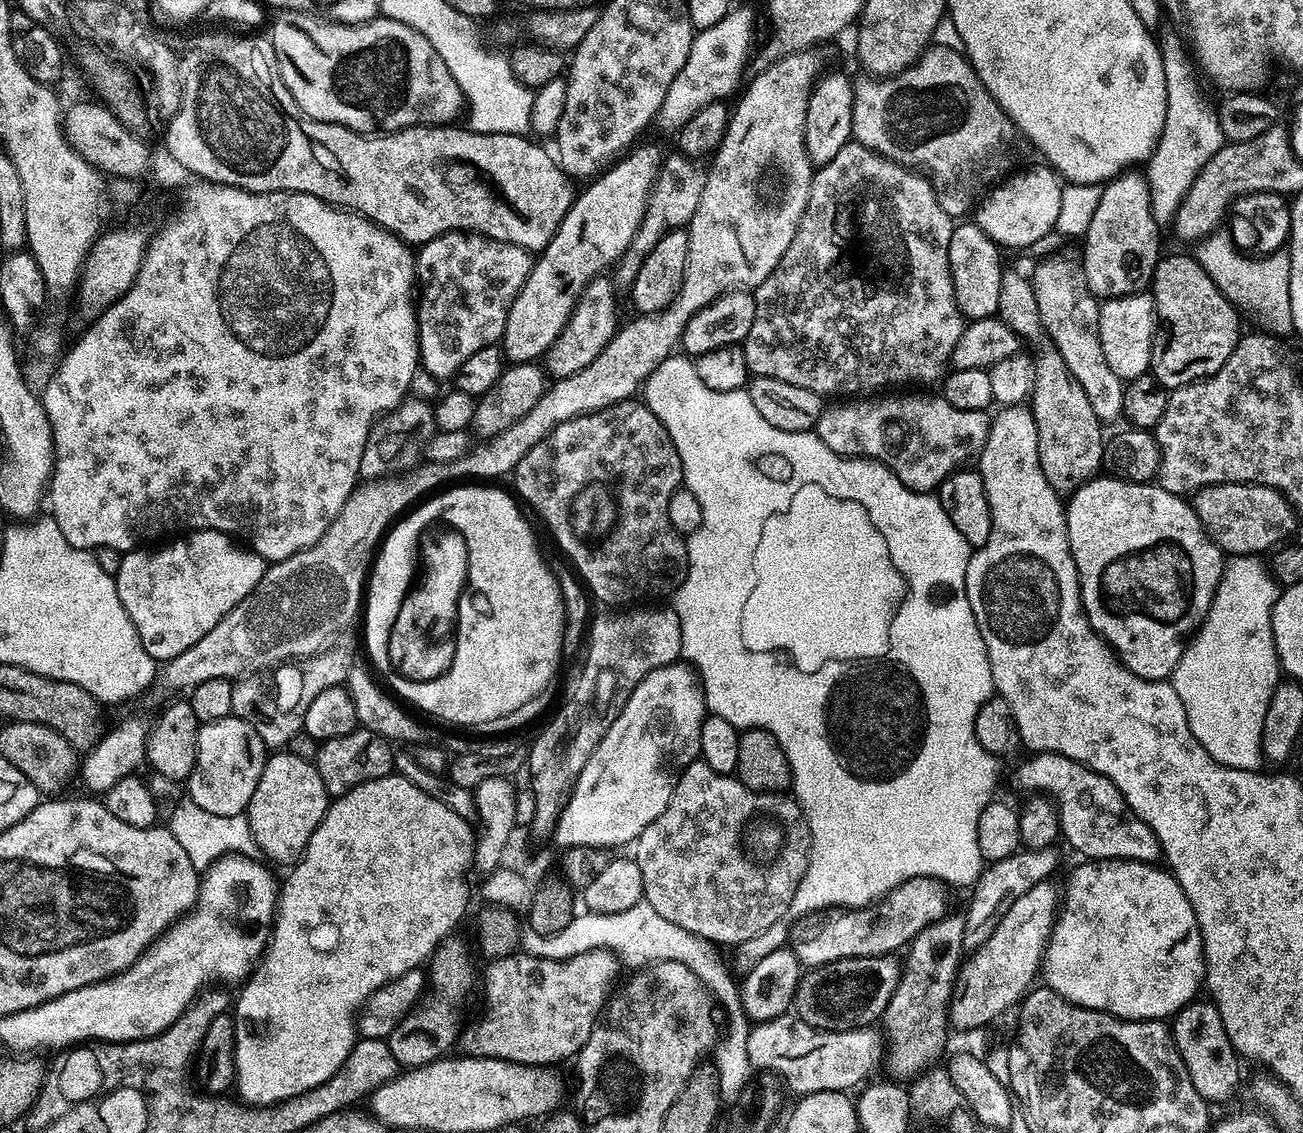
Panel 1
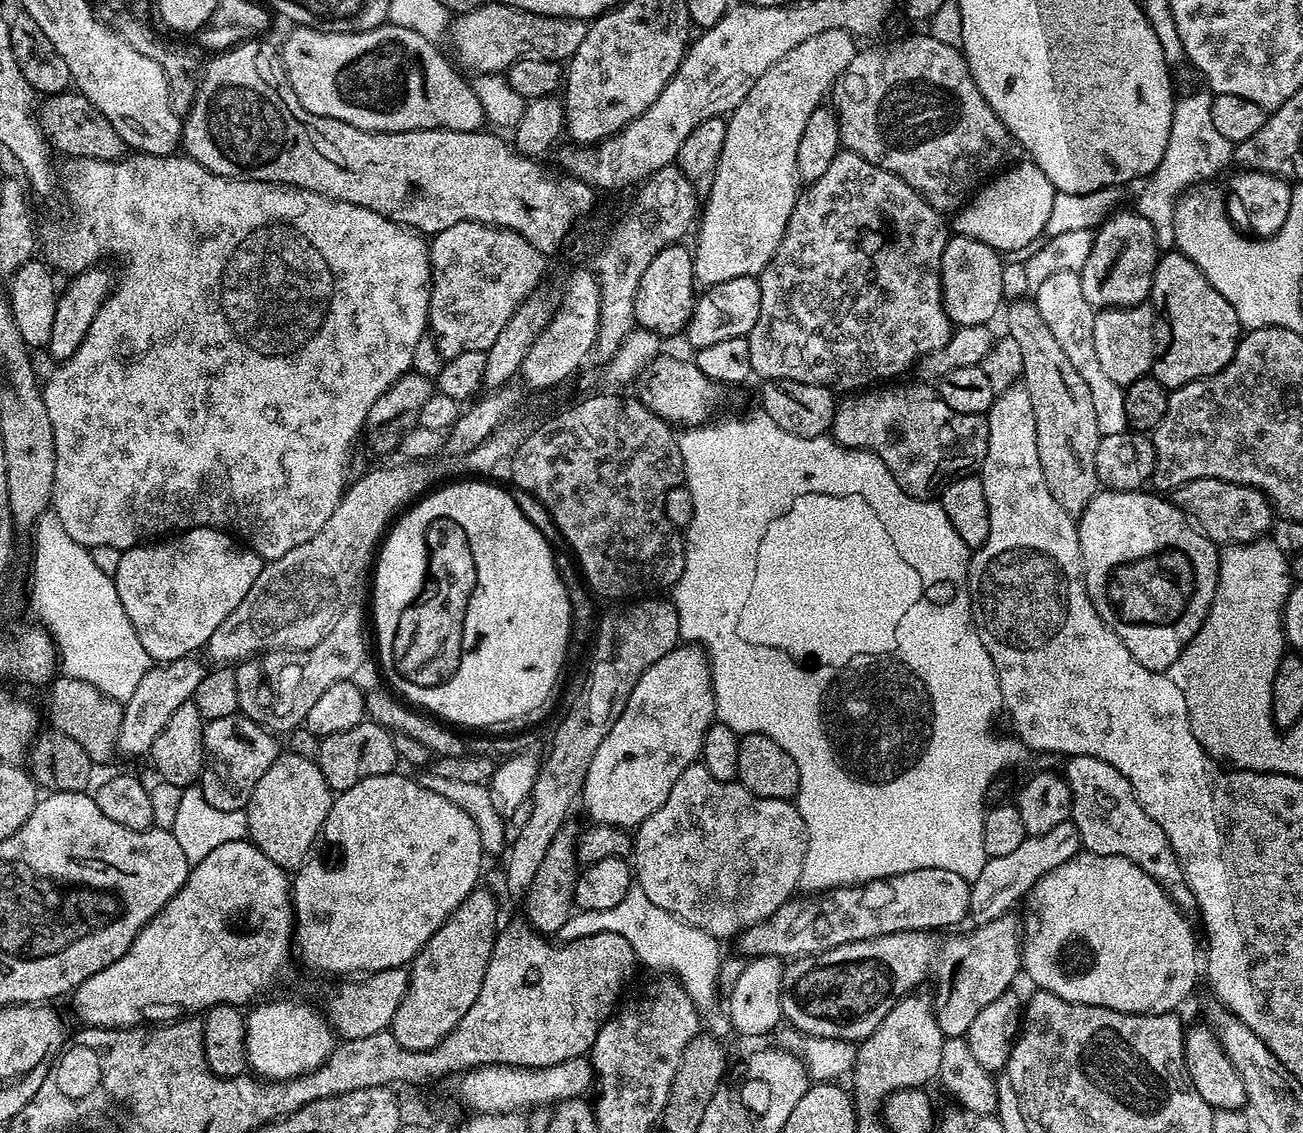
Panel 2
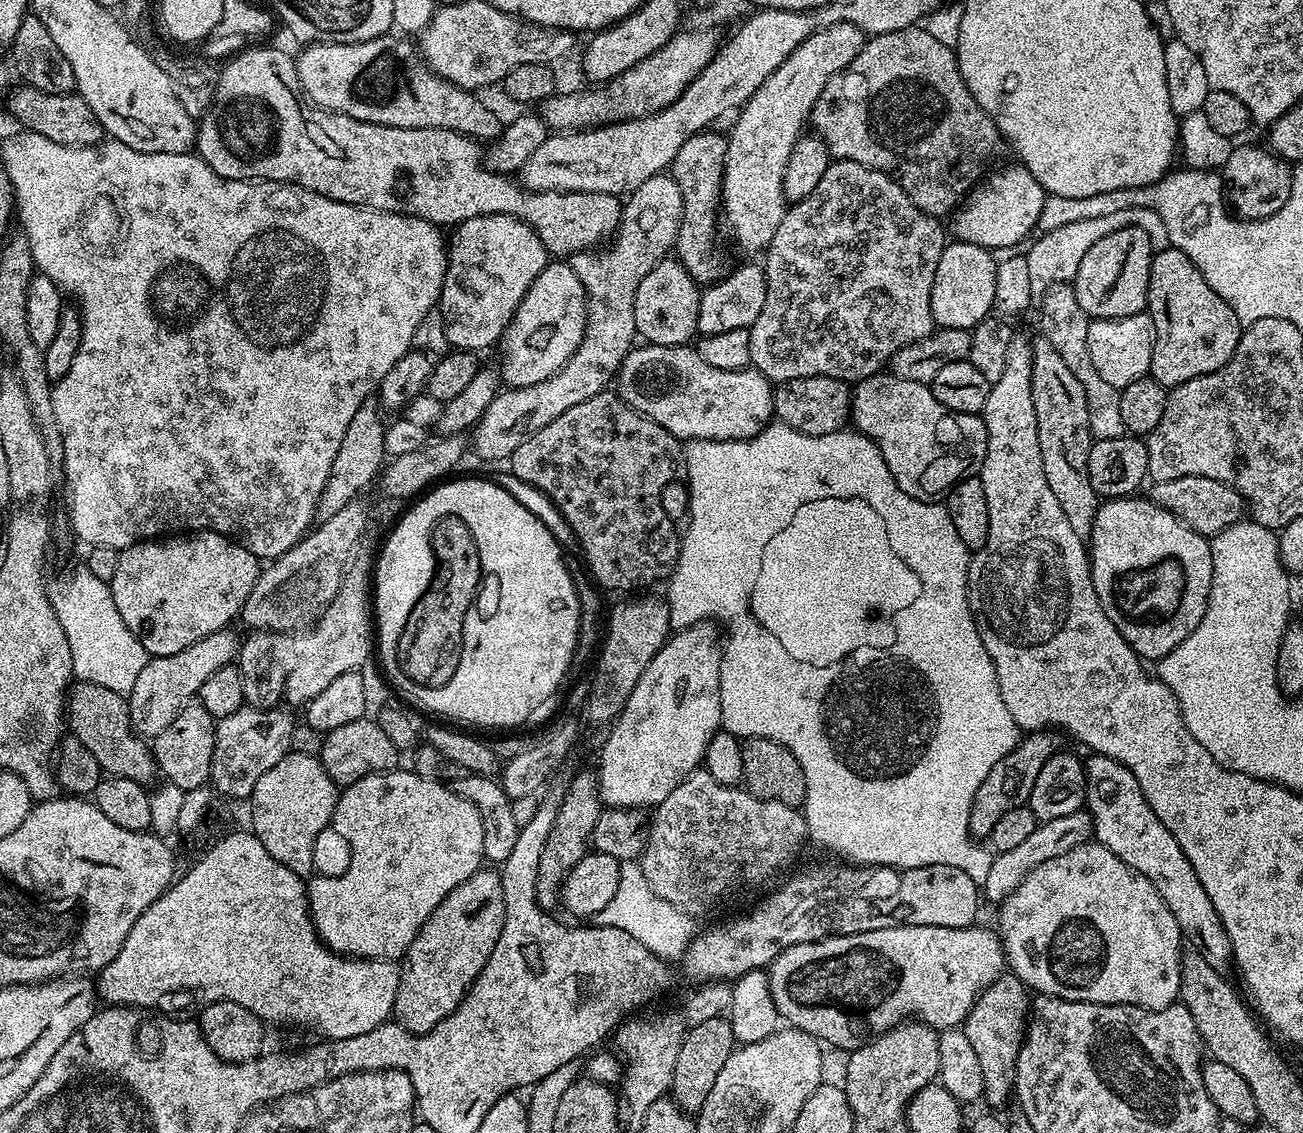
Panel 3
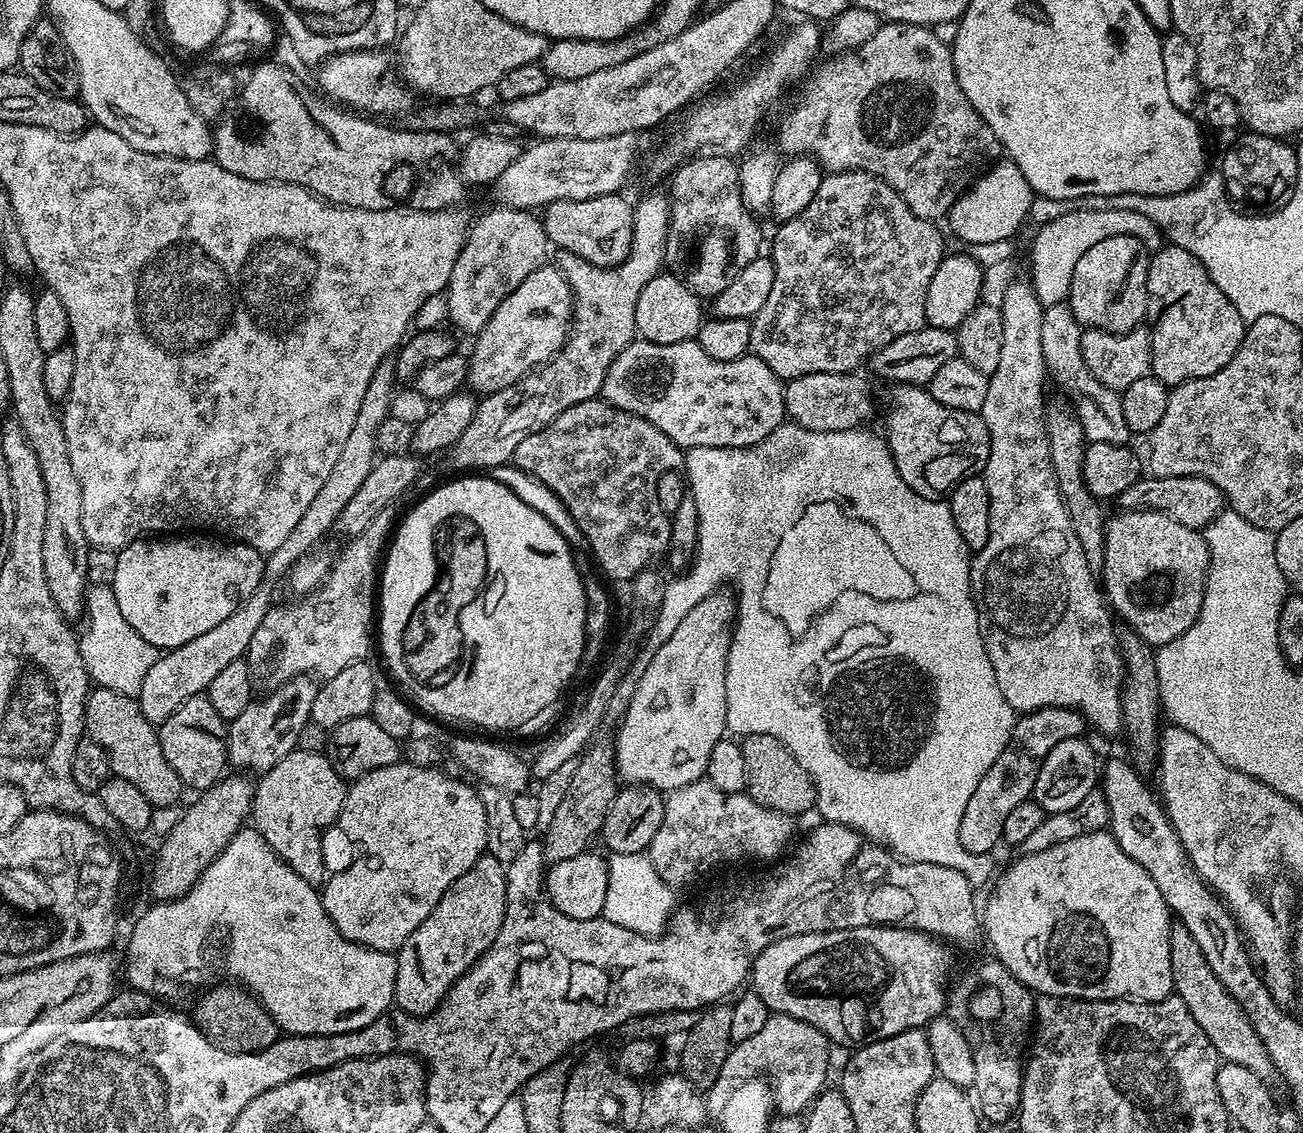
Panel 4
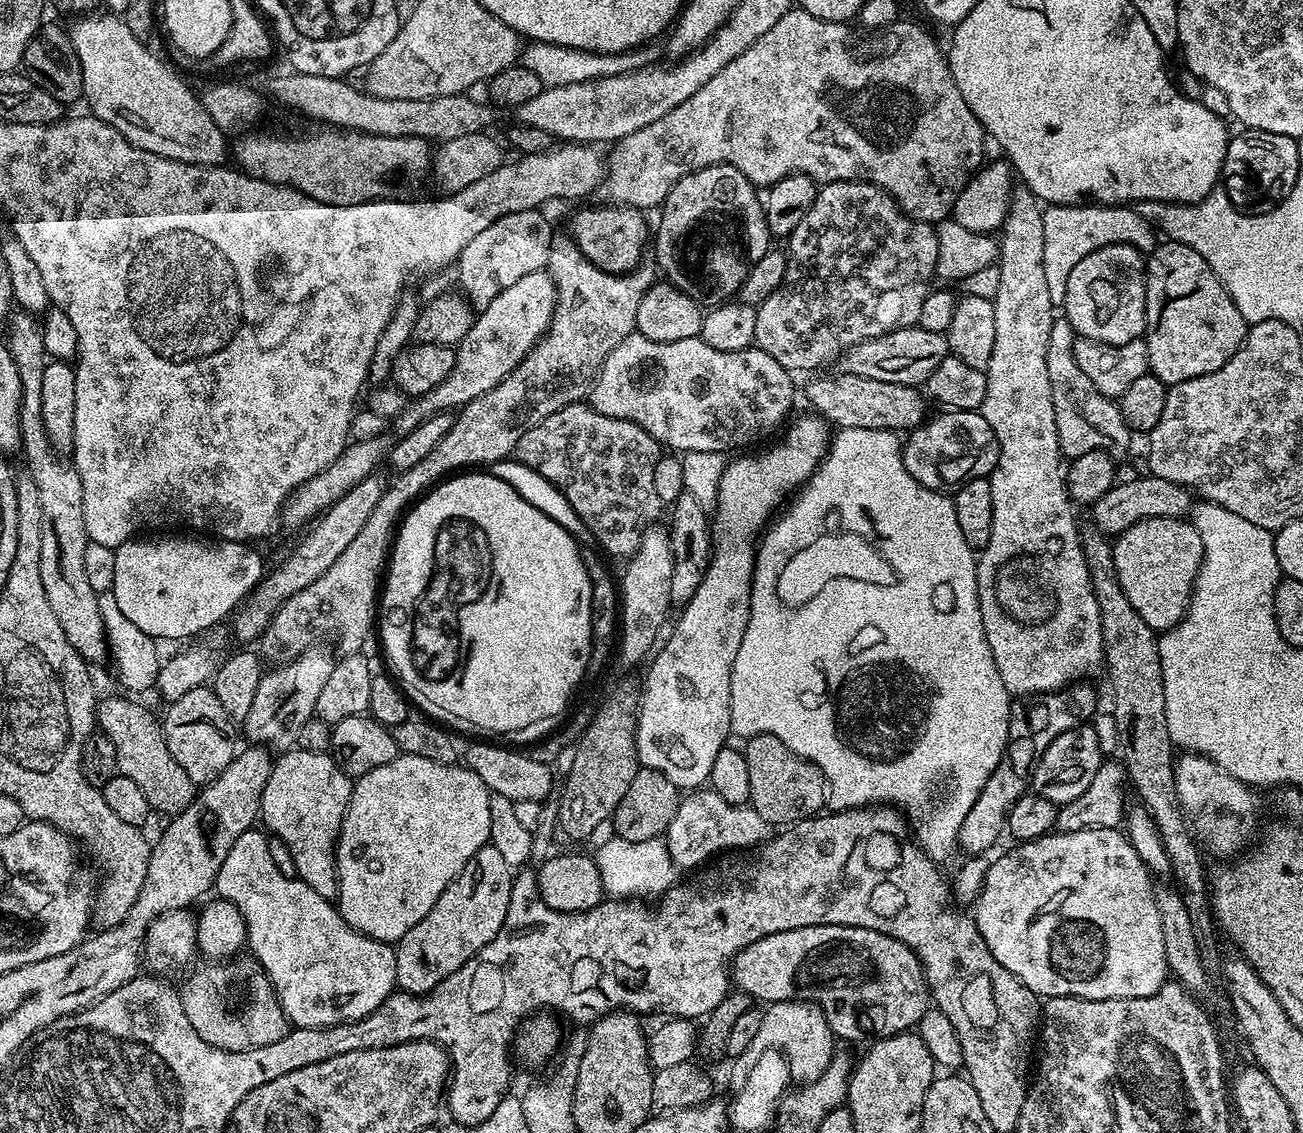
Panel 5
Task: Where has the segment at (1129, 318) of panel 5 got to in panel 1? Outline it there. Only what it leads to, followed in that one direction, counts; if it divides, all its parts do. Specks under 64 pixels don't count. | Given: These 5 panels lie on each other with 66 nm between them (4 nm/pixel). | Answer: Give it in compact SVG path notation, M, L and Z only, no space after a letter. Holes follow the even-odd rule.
M1121 174L1115 180L1103 185L1104 193L1098 202L1098 210L1094 210L1094 218L1090 218L1090 226L1084 232L1084 260L1082 267L1088 288L1097 298L1113 296L1129 296L1135 292L1145 291L1151 285L1156 263L1160 261L1161 225L1154 222L1154 214L1150 210L1148 181L1143 175Z

